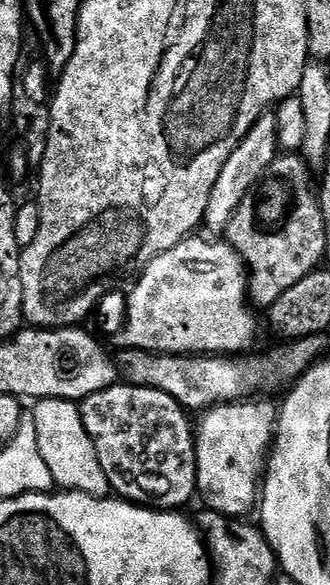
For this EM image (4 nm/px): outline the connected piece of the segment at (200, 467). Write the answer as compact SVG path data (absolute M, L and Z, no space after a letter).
M245 398L235 403L217 404L207 409L199 418L199 426L195 429L195 443L197 454L197 486L199 499L204 499L211 511L231 516L233 518L244 518L248 511L255 509L258 497L262 492L262 477L266 472L266 461L270 455L276 421L278 419L278 408L271 404L268 398Z

